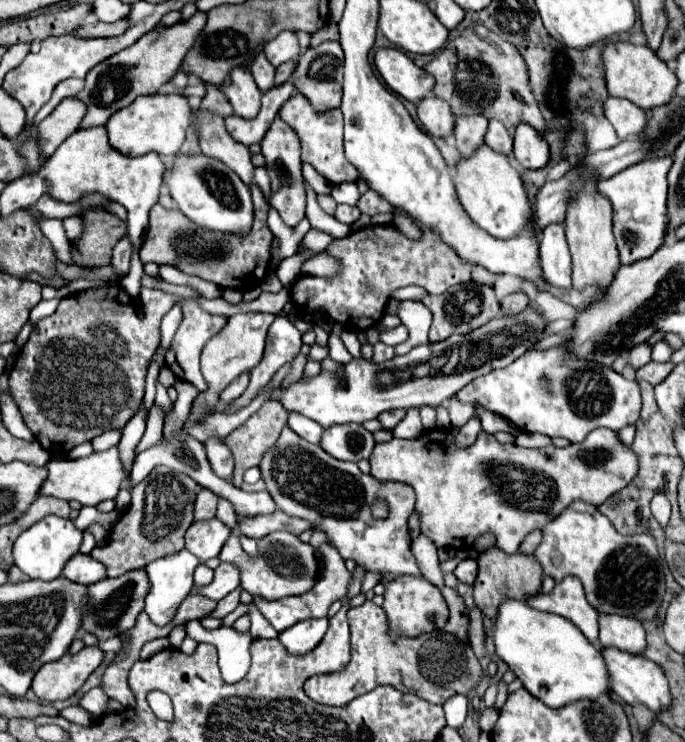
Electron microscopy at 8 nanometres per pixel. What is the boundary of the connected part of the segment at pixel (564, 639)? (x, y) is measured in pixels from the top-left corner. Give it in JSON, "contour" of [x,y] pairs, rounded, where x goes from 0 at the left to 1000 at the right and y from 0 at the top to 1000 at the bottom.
{"contour":[[[737,809],[720,844],[720,868],[731,889],[755,908],[764,925],[790,946],[819,954],[839,943],[872,943],[892,933],[892,914],[872,868],[863,868],[854,854],[822,830],[781,825],[766,811]]]}

